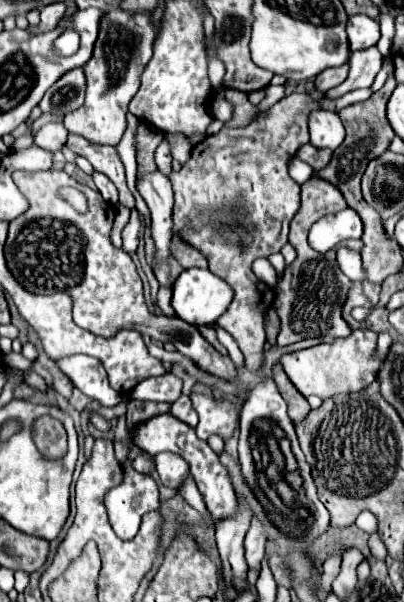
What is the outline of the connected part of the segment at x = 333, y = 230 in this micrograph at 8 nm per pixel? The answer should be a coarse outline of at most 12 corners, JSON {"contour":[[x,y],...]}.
{"contour":[[352,208],[320,218],[308,244],[326,254],[346,238],[362,236]]}

